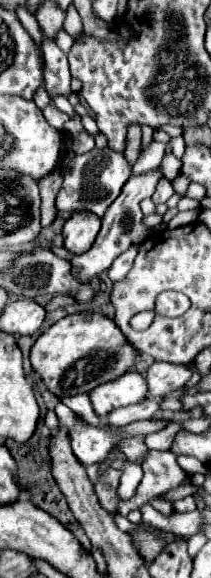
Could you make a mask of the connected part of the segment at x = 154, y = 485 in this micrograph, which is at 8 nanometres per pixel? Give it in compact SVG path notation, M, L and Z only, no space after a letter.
M148 449L148 459L142 465L142 469L144 469L144 479L138 485L138 493L126 505L120 503L120 513L124 515L148 503L150 497L188 483L186 471L182 471L180 465L176 463L176 455L168 451Z

